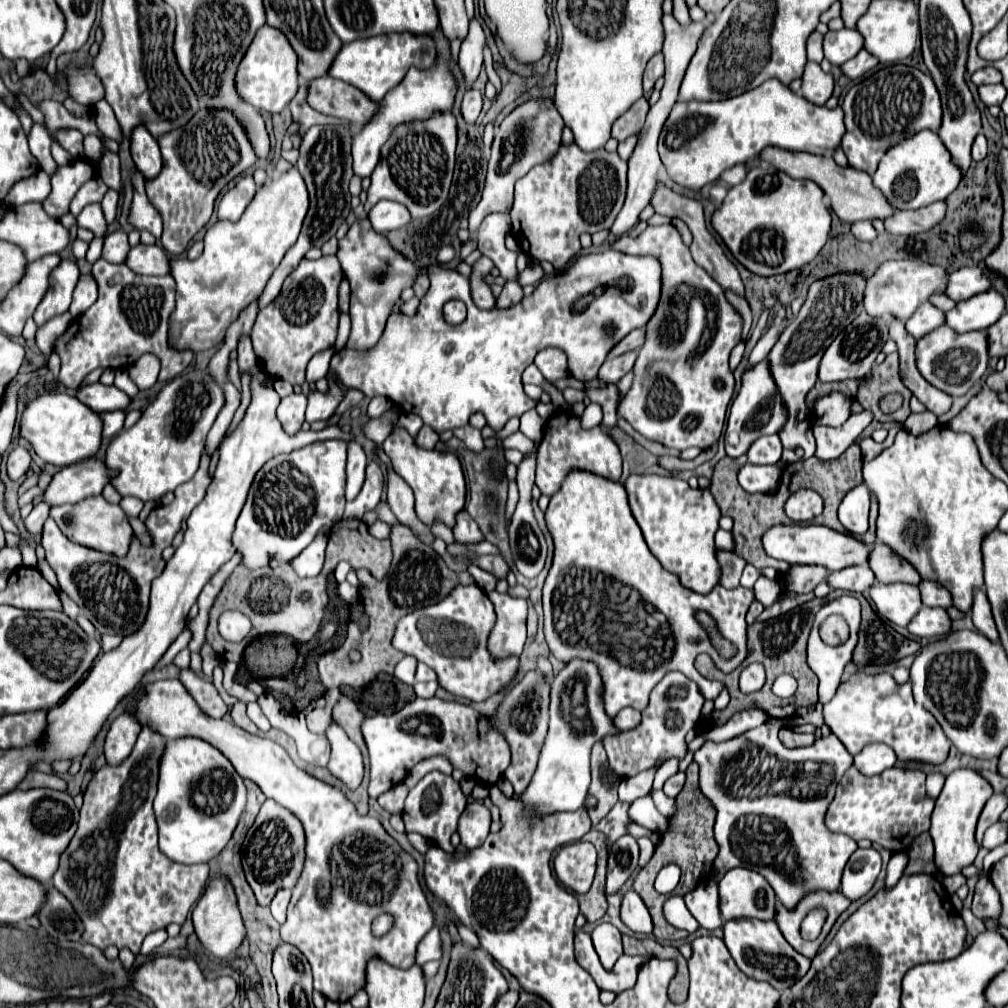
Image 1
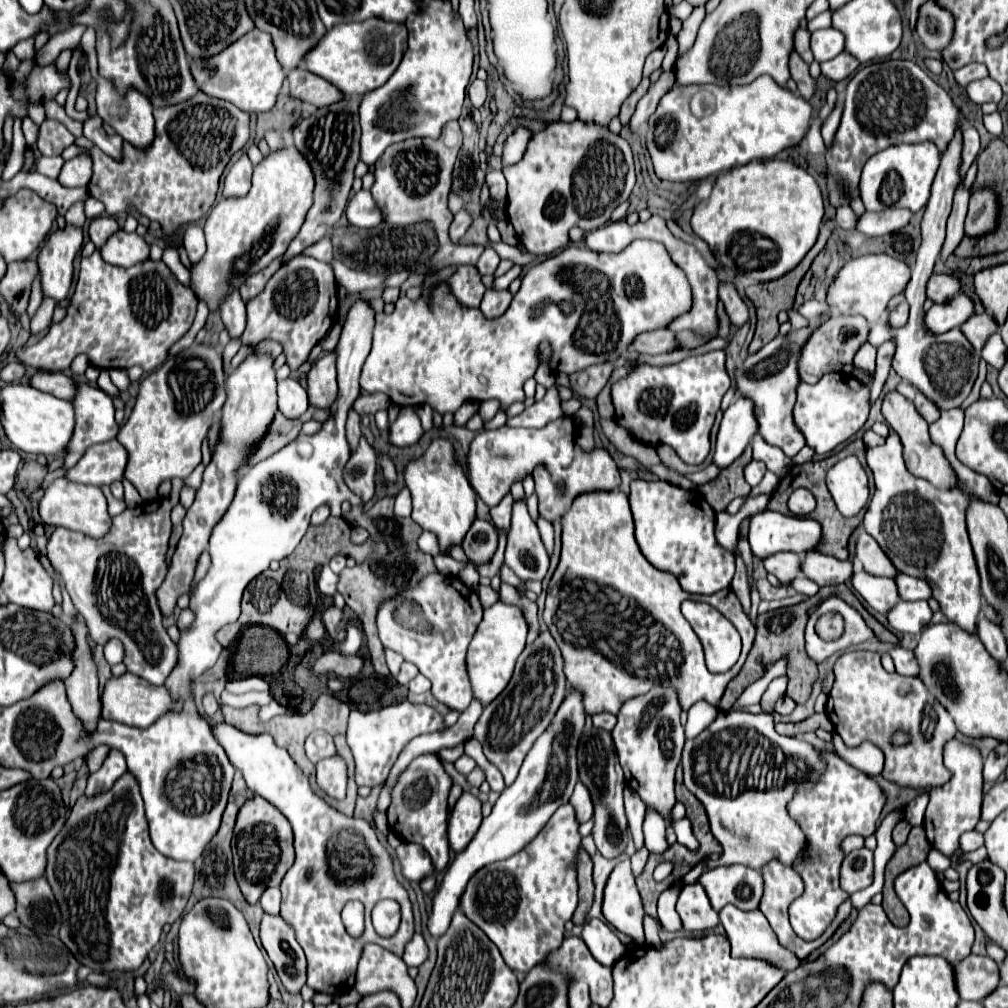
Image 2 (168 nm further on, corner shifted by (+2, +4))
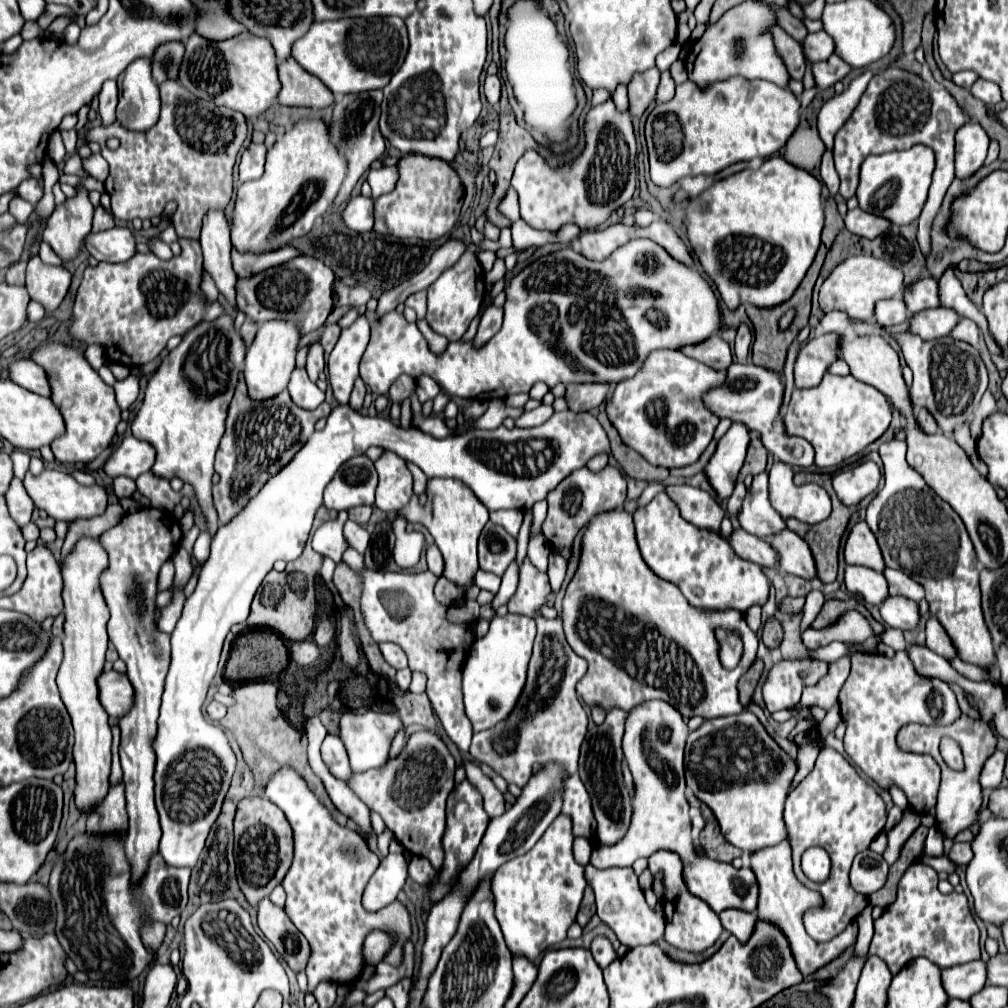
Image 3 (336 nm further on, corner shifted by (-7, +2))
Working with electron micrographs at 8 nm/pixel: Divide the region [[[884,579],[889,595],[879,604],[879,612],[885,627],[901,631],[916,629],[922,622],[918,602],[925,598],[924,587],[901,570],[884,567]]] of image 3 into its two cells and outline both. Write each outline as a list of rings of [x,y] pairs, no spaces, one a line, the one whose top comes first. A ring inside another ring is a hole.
[[[884,567],[883,576],[888,584],[889,595],[904,596],[917,603],[922,598],[925,598],[924,587],[912,580],[911,576],[906,575],[901,570]]]
[[[888,595],[884,603],[879,604],[879,612],[885,627],[901,631],[916,629],[922,622],[918,603],[904,596]]]

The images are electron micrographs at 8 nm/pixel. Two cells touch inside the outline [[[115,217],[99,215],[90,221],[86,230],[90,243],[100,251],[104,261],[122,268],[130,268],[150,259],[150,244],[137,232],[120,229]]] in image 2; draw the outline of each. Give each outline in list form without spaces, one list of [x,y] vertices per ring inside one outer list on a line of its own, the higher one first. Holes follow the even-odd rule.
[[[99,215],[99,218],[94,218],[87,224],[88,238],[96,246],[96,250],[100,251],[107,239],[120,229],[117,222],[115,217]]]
[[[119,229],[107,239],[100,254],[111,265],[130,268],[150,259],[150,244],[137,232],[128,233]]]

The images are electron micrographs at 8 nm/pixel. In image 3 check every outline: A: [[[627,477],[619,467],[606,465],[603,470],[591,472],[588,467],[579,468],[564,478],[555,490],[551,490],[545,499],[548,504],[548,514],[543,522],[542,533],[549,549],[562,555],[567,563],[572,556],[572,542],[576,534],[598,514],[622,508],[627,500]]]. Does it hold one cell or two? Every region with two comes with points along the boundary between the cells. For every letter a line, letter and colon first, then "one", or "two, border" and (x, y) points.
A: one

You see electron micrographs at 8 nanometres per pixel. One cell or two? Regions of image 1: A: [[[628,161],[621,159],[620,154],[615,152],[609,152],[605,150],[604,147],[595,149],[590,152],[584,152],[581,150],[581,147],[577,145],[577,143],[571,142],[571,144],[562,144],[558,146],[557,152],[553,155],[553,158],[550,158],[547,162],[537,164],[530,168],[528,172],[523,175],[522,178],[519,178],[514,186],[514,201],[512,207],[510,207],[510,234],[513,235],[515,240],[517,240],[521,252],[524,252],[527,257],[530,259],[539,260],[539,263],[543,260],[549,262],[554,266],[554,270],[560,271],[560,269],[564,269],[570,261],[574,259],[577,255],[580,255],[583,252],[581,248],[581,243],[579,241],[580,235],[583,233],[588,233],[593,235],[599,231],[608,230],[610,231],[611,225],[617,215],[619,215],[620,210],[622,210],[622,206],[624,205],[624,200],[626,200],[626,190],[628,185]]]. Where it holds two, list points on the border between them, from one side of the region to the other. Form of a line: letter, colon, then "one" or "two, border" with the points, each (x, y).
A: one

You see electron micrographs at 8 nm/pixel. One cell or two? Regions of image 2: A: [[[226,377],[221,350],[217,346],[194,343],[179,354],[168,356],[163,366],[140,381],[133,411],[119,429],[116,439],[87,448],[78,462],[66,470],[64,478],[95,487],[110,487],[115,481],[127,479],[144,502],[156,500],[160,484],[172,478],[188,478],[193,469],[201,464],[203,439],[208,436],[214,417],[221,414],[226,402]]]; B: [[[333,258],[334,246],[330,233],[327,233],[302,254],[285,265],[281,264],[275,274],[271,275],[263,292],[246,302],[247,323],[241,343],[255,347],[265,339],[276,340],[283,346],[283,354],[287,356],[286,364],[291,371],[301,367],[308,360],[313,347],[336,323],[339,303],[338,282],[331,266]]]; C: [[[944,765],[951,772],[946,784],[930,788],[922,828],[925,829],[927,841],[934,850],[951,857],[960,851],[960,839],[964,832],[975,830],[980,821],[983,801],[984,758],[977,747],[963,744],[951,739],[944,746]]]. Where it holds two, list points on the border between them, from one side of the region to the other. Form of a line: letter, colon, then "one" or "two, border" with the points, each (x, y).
A: two, border (115, 439), (127, 454), (123, 471), (124, 478)
B: two, border (302, 253), (317, 257), (330, 265)
C: one

